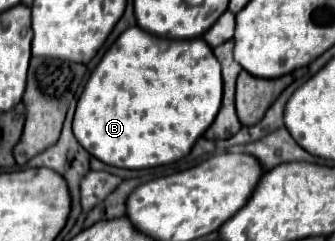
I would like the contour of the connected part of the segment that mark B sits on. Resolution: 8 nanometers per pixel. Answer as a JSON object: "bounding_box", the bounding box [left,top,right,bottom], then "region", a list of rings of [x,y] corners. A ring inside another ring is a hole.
{"bounding_box":[74,27,222,169],"region":[[[128,27],[92,71],[76,107],[74,137],[106,165],[148,169],[186,157],[222,103],[220,63],[204,39],[170,41]]]}

